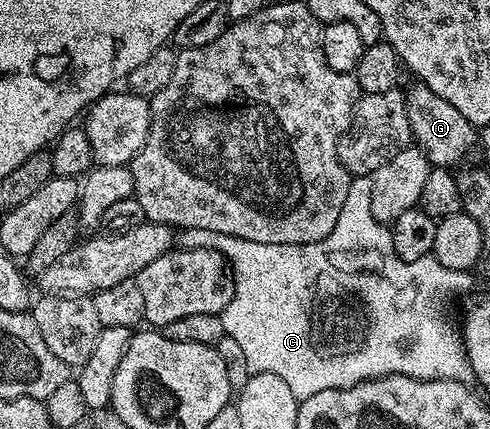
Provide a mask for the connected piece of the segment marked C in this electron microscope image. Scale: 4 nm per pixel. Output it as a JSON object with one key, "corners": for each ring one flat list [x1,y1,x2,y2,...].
{"corners":[[353,177,350,190,346,192,346,200,342,203,342,212,338,212,338,222,334,224,334,228,328,236,310,244,258,244,254,240,242,240,238,236,228,236,222,232,210,232,209,230,184,230,181,238,179,235,178,242,181,247,204,246,208,250,216,250,223,258,227,258,234,280,234,296,230,300,230,304,226,304,226,308,219,315,224,333,242,347,249,375,282,376,282,380,286,380,290,392,294,392,294,396,298,400,314,396,314,392,340,390,343,386,352,386,355,382,383,377,389,373,405,374,411,378,425,378,426,380,453,378,455,382,462,383,467,383,472,378,472,369,461,339,457,335,455,338,444,327,443,320,436,318,434,311,428,310,428,298,434,297,436,293,444,294,447,290,454,289,462,278,461,271,442,268,442,264,438,264,438,260,431,256,419,258,413,262,403,262,394,252,391,229,385,223,374,220,374,214,370,212,371,191,371,177]]}

